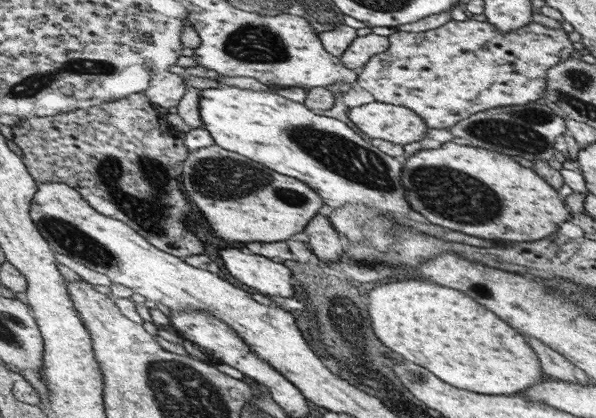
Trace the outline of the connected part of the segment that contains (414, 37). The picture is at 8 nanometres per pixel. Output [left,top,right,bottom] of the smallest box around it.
[357,19,573,128]

